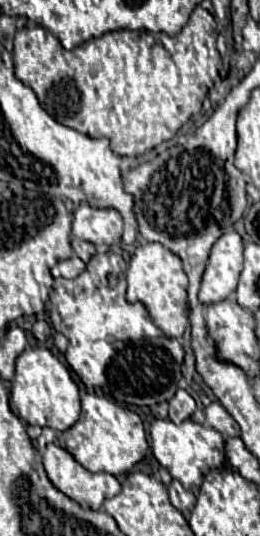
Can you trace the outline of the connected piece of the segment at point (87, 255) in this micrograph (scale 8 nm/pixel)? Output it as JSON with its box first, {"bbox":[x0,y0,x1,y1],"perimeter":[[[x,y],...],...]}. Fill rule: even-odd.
{"bbox":[72,240,94,262],"perimeter":[[[72,240],[72,250],[82,262],[88,262],[92,258],[92,254],[94,254],[94,246],[92,244],[80,244],[78,240]]]}

